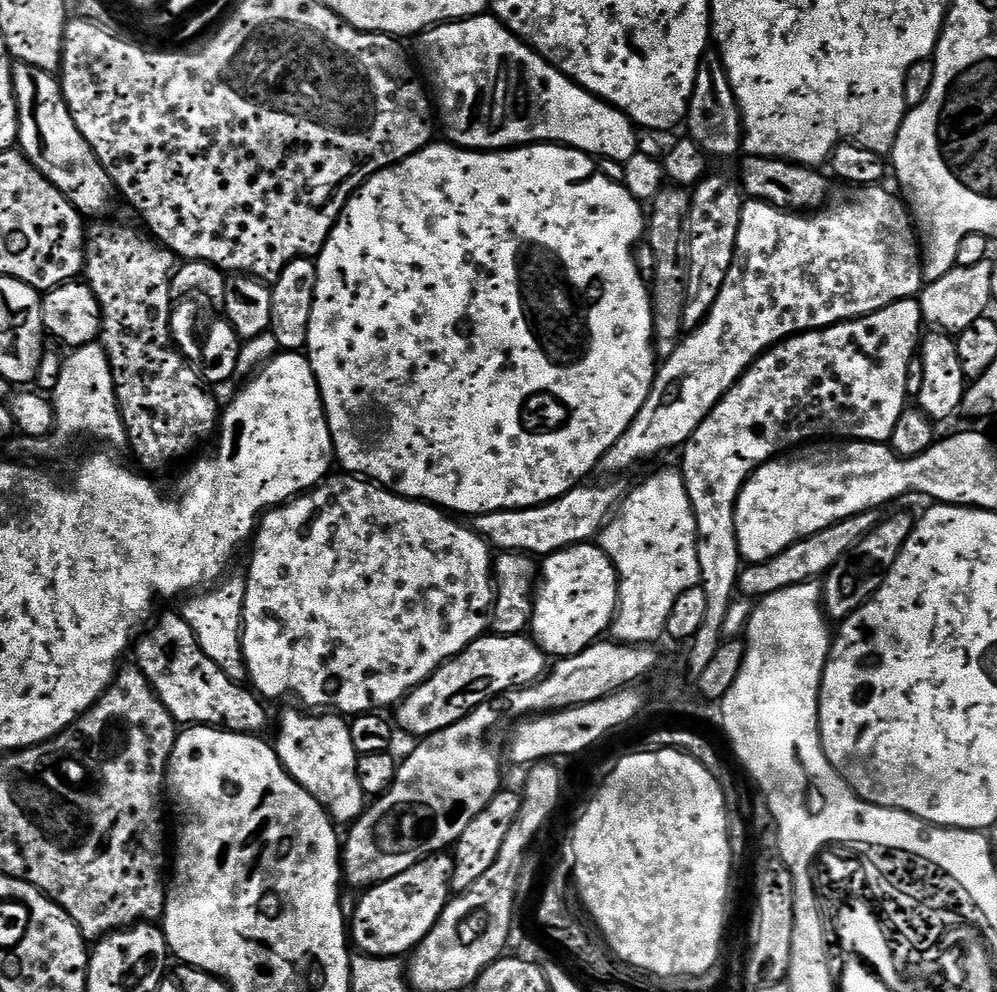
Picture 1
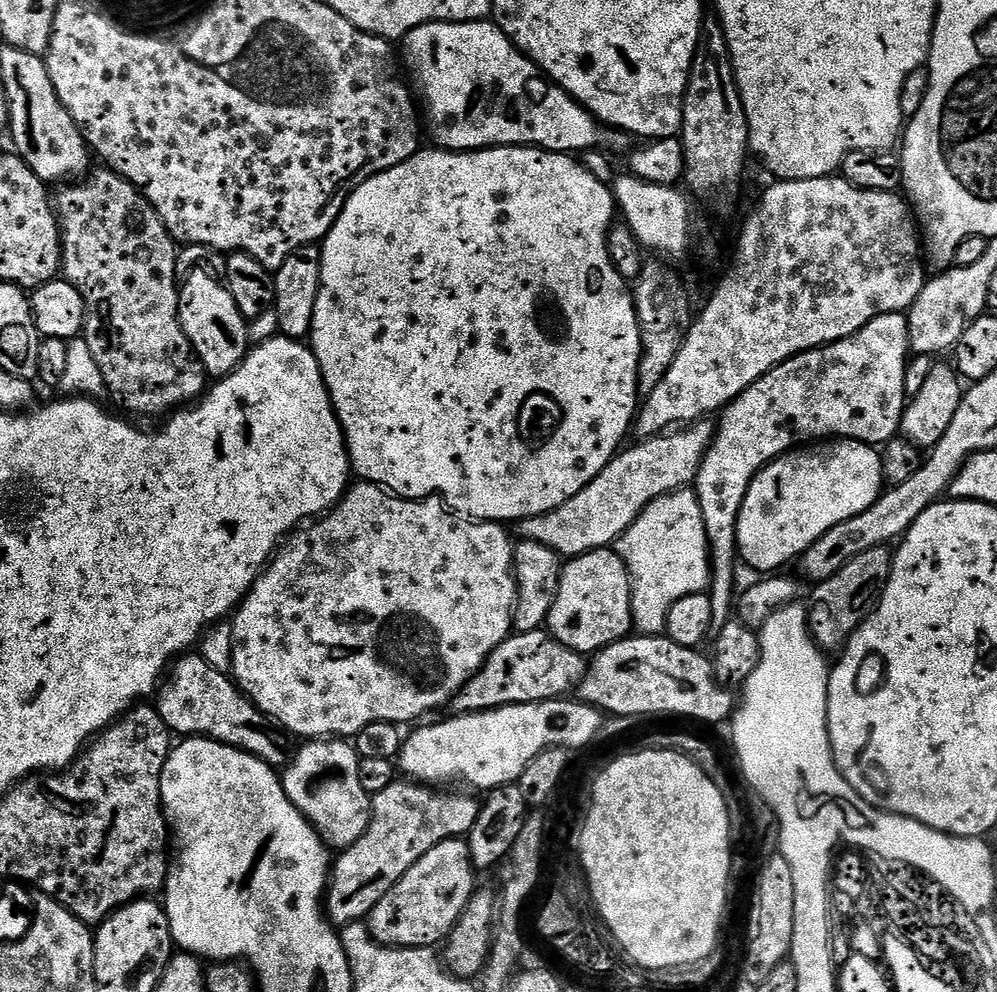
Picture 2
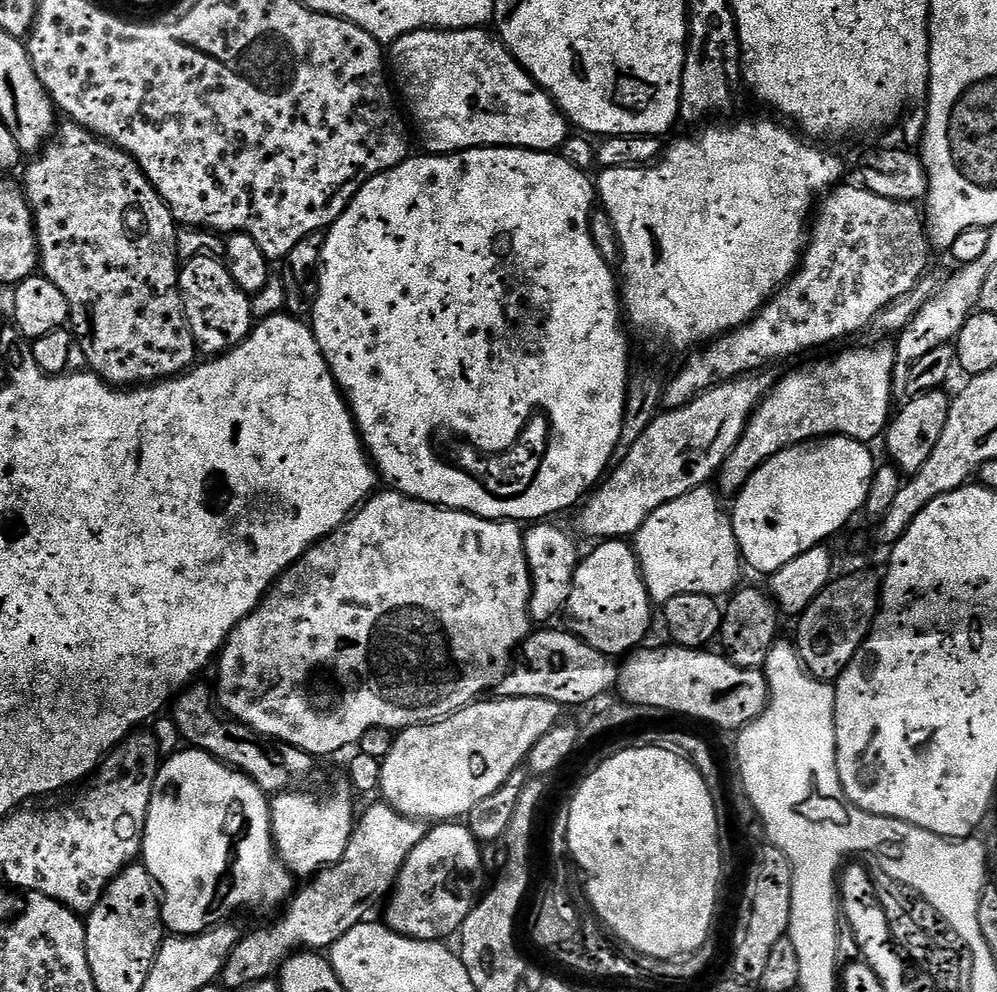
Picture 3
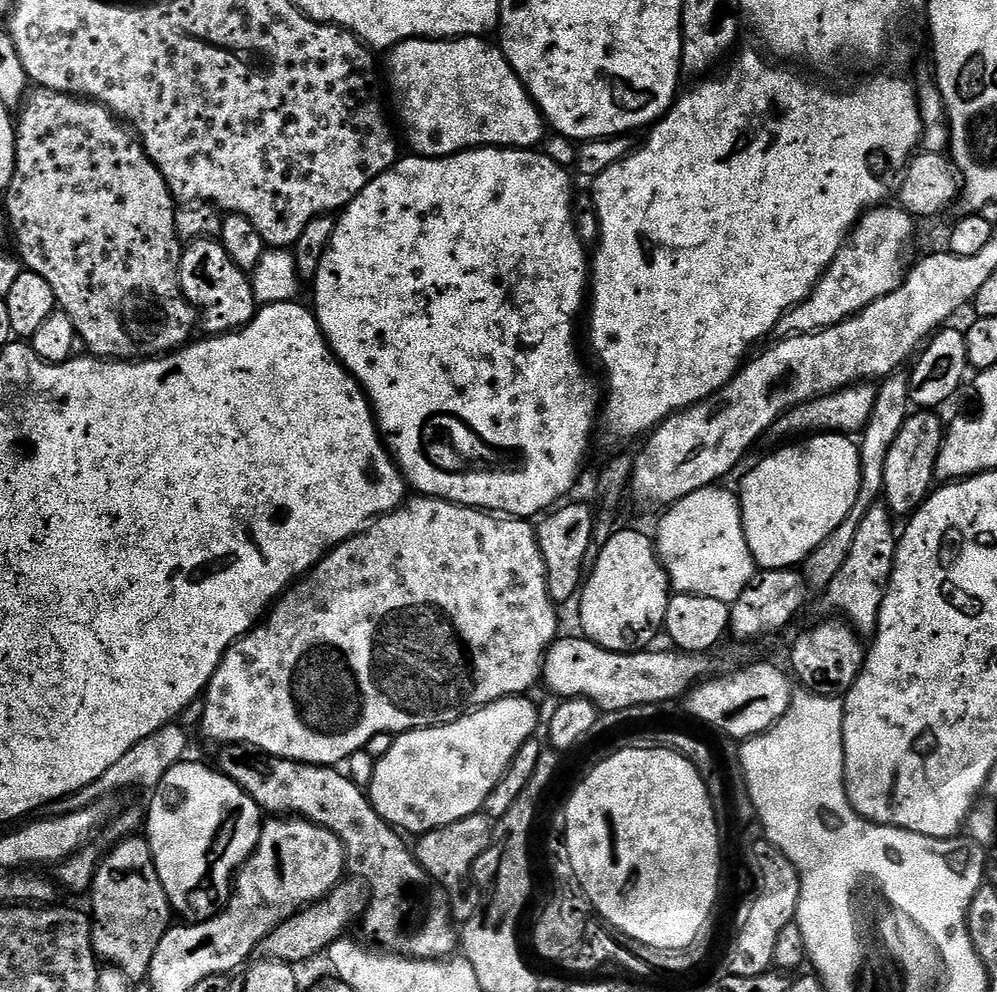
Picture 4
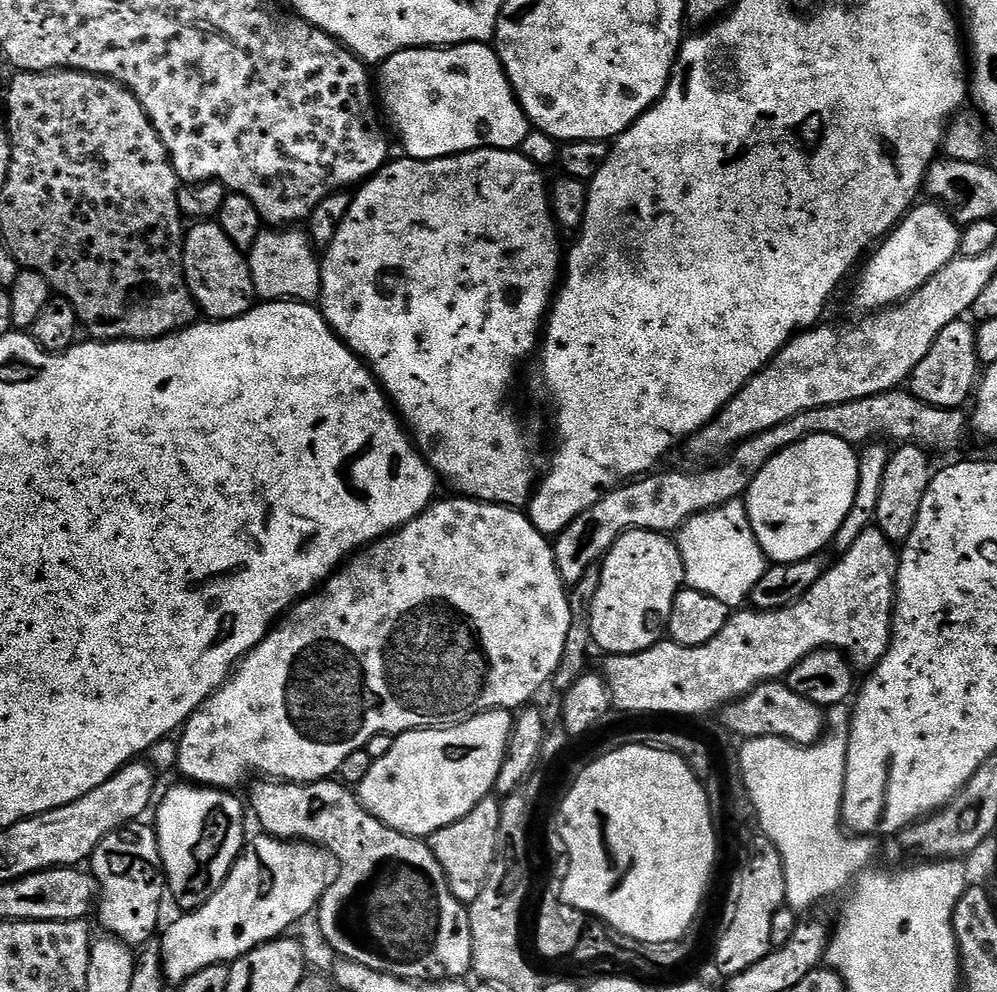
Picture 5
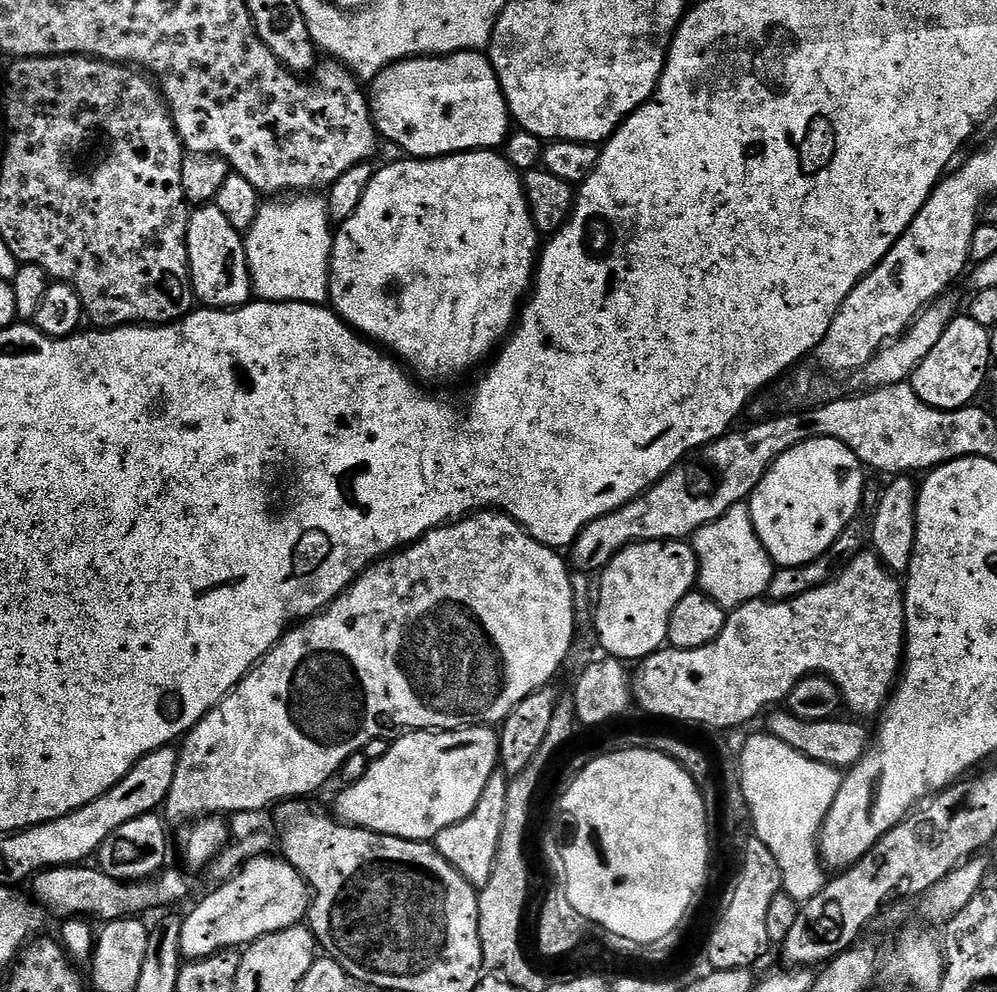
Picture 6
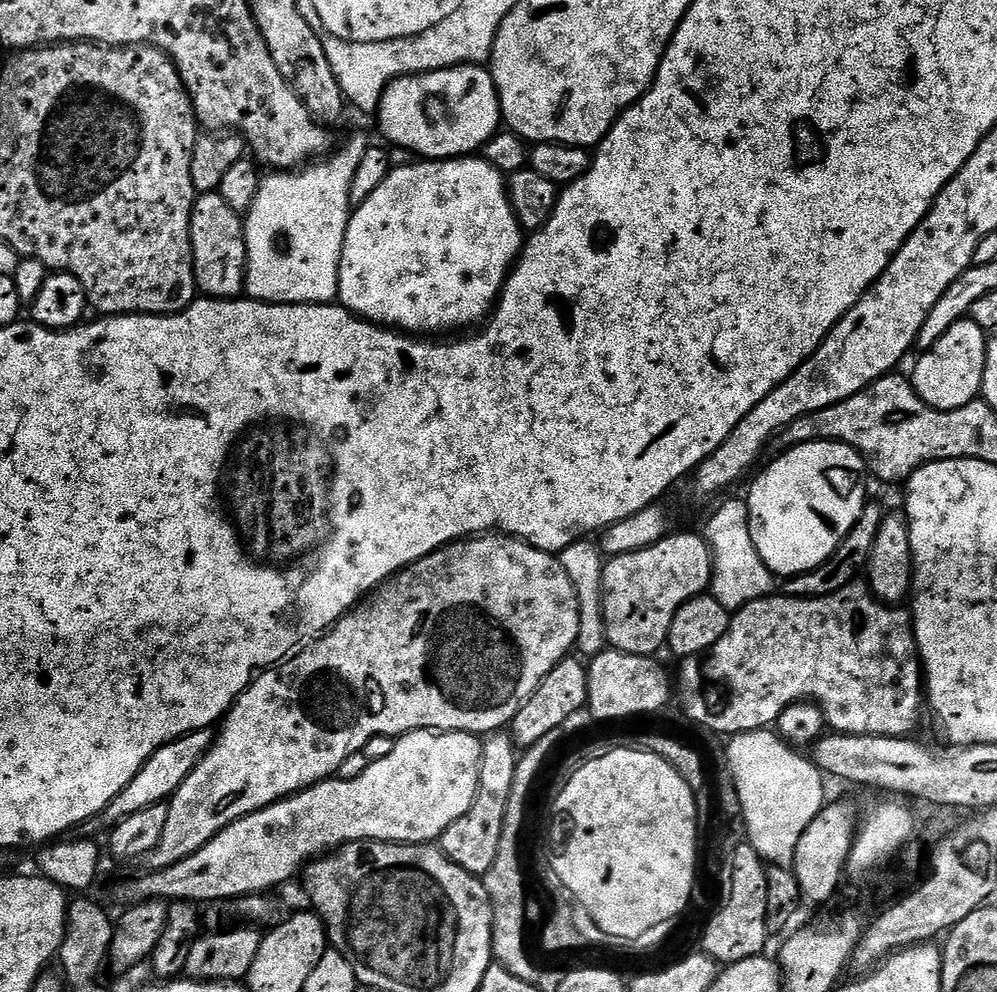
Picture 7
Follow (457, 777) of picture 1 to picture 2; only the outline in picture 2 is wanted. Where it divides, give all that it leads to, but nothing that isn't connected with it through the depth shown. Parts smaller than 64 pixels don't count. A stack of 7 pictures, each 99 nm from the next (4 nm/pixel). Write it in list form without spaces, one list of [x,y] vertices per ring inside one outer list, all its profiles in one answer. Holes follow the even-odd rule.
[[[394,782],[390,786],[386,786],[386,790],[382,790],[377,796],[372,797],[372,821],[366,826],[364,833],[358,842],[354,842],[350,847],[343,849],[339,853],[340,856],[335,857],[334,863],[330,868],[330,879],[326,889],[326,915],[333,925],[343,926],[345,924],[354,924],[363,921],[369,912],[372,912],[374,906],[378,901],[393,888],[393,886],[400,881],[402,874],[406,874],[406,870],[410,870],[410,866],[414,866],[414,862],[418,862],[418,858],[422,858],[422,854],[426,854],[426,850],[434,850],[434,846],[438,846],[438,842],[443,840],[455,840],[457,838],[467,837],[468,831],[474,826],[474,822],[480,813],[481,801],[475,800],[472,796],[463,796],[460,792],[444,792],[448,790],[437,790],[432,786],[425,786],[420,782],[404,782],[408,784],[400,784],[401,782]]]

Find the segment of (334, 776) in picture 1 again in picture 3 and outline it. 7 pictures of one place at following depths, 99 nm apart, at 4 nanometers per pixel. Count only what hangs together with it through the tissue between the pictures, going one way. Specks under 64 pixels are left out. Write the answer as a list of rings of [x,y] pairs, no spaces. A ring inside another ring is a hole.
[[[344,782],[337,786],[336,792],[329,794],[328,804],[308,792],[300,791],[304,790],[289,790],[271,797],[272,836],[280,859],[293,877],[311,878],[321,868],[337,864],[346,854],[346,846],[350,846],[354,827],[354,796],[349,785]]]

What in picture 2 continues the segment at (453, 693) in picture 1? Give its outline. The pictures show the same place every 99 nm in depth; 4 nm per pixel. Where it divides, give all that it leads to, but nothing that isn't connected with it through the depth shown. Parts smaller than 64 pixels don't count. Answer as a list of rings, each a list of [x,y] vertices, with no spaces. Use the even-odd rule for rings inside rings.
[[[547,630],[512,634],[489,654],[488,661],[452,697],[451,711],[471,714],[506,704],[533,704],[539,700],[564,698],[570,688],[579,685],[585,667],[586,660],[581,653],[562,646]]]

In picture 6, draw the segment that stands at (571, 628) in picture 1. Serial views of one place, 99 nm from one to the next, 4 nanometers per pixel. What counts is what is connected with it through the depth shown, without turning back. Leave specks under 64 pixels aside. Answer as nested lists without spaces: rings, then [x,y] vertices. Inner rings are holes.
[[[647,540],[641,544],[629,544],[617,554],[612,561],[604,567],[600,580],[600,597],[597,595],[594,600],[594,631],[596,636],[600,639],[600,644],[605,648],[609,657],[625,662],[639,662],[645,660],[650,654],[660,651],[665,647],[668,639],[668,623],[670,622],[670,614],[674,610],[674,606],[678,606],[678,602],[682,602],[682,598],[686,598],[688,592],[693,591],[697,587],[698,577],[700,575],[700,567],[696,561],[696,551],[692,549],[691,543],[683,540]]]

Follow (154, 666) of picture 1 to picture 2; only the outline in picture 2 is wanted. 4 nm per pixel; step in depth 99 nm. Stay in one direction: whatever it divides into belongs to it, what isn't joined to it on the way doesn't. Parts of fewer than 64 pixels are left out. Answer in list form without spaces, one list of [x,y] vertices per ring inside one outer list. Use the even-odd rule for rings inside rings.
[[[192,655],[179,657],[169,667],[158,689],[160,701],[155,701],[154,707],[169,733],[180,738],[202,736],[216,740],[219,744],[228,744],[240,752],[257,756],[277,770],[283,769],[294,755],[293,737],[261,708],[256,707],[237,688],[235,680],[214,670],[214,666],[210,666],[203,655]]]

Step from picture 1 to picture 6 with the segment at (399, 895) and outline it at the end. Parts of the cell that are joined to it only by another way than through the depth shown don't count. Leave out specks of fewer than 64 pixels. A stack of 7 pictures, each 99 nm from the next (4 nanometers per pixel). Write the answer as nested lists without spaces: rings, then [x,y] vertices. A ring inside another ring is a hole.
[[[497,770],[486,782],[486,790],[482,790],[482,798],[478,798],[478,806],[465,820],[454,826],[446,826],[436,835],[434,847],[466,878],[477,890],[490,882],[490,870],[494,870],[494,858],[498,854],[498,838],[502,834],[502,822],[506,818],[506,790],[509,777]]]

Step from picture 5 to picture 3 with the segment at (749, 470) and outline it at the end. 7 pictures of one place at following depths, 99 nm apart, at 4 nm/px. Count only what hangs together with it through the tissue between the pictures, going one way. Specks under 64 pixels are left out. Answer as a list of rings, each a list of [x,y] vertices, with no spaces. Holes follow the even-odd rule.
[[[532,522],[523,529],[526,562],[532,579],[532,593],[528,603],[528,616],[533,625],[548,626],[556,615],[563,613],[568,606],[570,586],[578,563],[576,544],[559,528],[556,522]]]

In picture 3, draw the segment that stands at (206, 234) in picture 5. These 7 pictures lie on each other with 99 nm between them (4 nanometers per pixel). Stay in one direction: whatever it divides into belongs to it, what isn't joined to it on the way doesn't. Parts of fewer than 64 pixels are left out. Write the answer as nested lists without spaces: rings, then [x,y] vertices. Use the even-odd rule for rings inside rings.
[[[199,254],[189,259],[180,270],[180,294],[184,297],[184,313],[197,349],[208,358],[237,348],[254,327],[249,293],[243,292],[236,285],[223,259],[216,257],[215,260],[210,255],[212,254]]]

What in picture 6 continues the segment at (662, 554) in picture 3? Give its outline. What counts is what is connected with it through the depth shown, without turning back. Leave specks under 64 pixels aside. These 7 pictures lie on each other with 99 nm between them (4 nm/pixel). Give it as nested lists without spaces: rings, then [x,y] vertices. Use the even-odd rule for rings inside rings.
[[[747,503],[730,506],[722,518],[698,529],[690,543],[696,551],[696,561],[700,567],[699,587],[725,610],[737,608],[751,600],[759,600],[767,593],[772,581],[774,561],[754,530]]]

